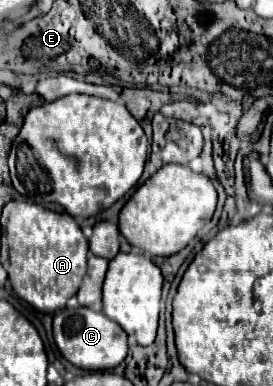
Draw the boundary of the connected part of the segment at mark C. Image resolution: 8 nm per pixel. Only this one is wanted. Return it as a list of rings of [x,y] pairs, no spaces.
[[[86,306],[64,308],[62,312],[54,314],[54,342],[60,354],[78,368],[114,368],[128,354],[126,332],[116,322],[108,320],[102,312],[94,312]]]

